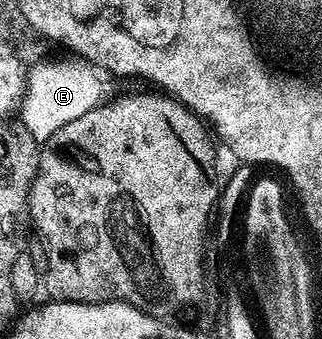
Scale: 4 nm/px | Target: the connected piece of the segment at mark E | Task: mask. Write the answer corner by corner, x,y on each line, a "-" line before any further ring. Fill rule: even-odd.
39,63
30,68
27,94
21,108
21,122
34,139
46,141
53,137
53,133
57,133
57,129
61,129
61,125
69,125
69,121
77,121
77,117
108,102
109,97
103,91
109,96
112,94
112,76
101,73
97,67
79,66
83,67
74,67
71,63

